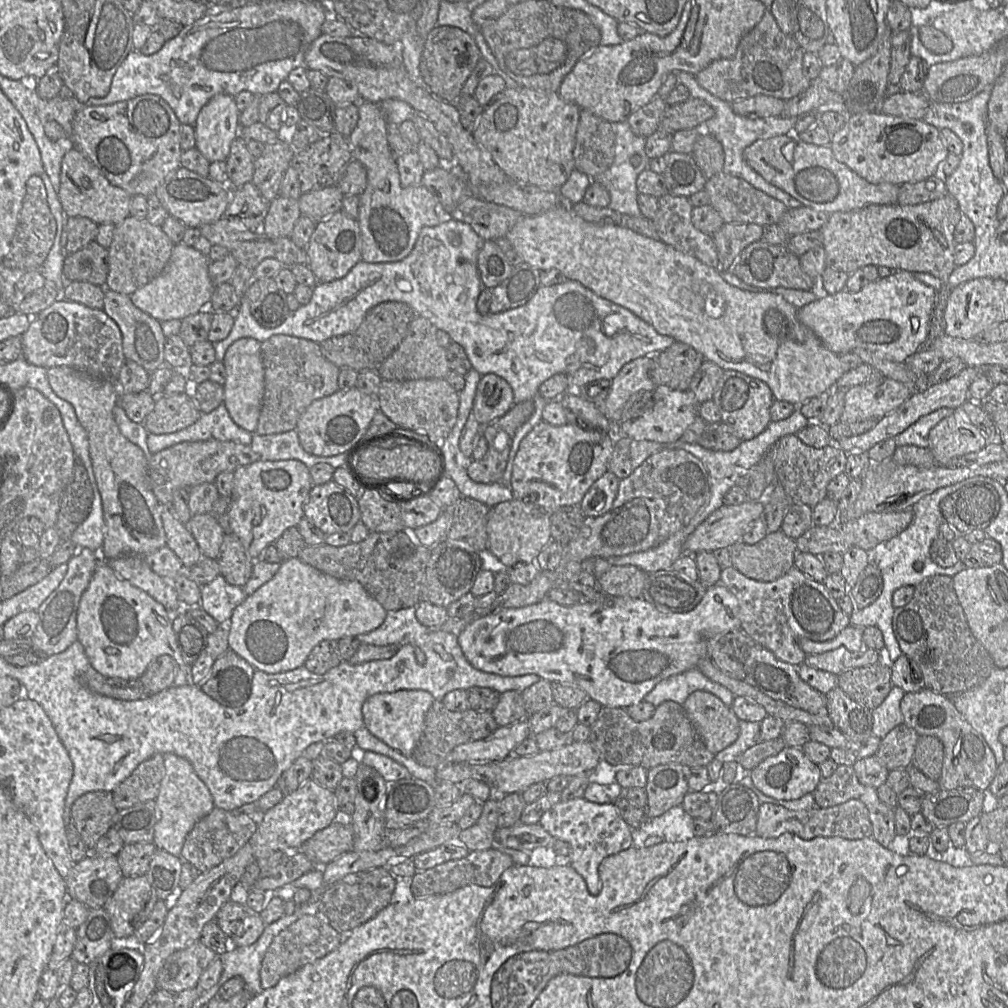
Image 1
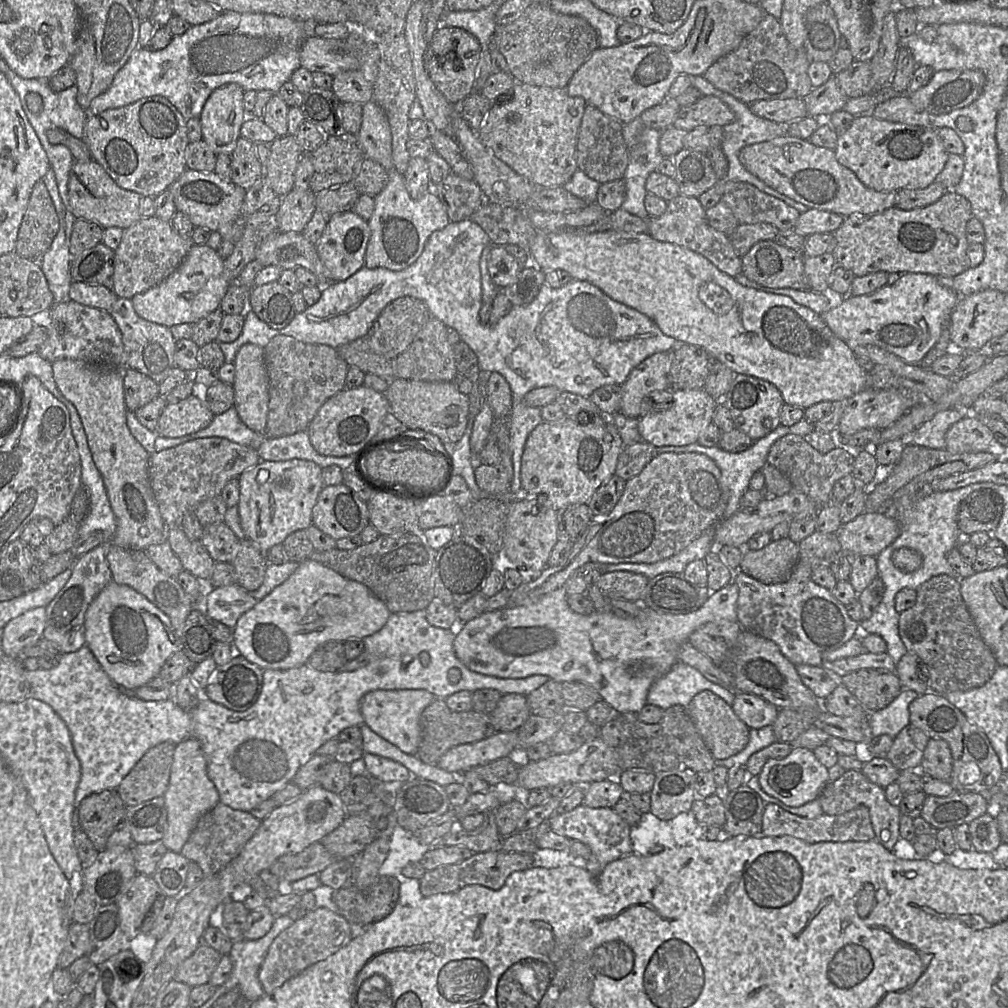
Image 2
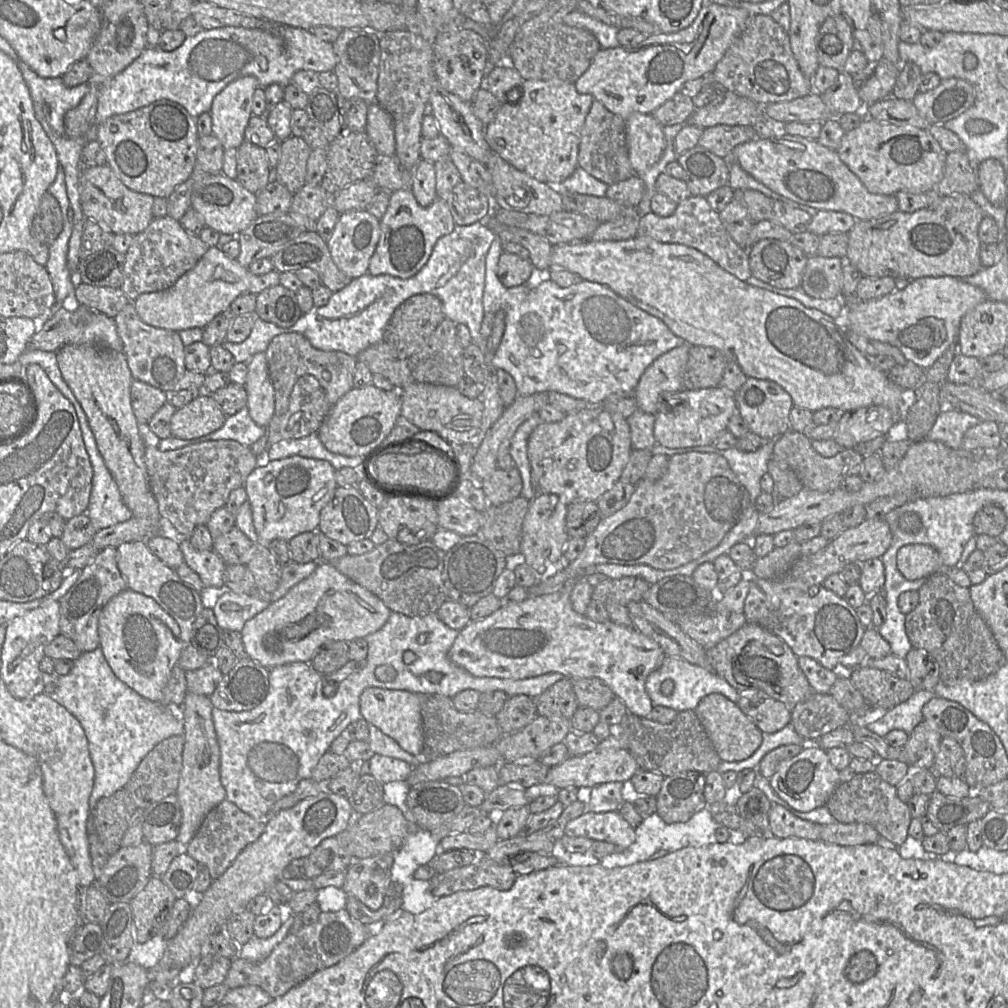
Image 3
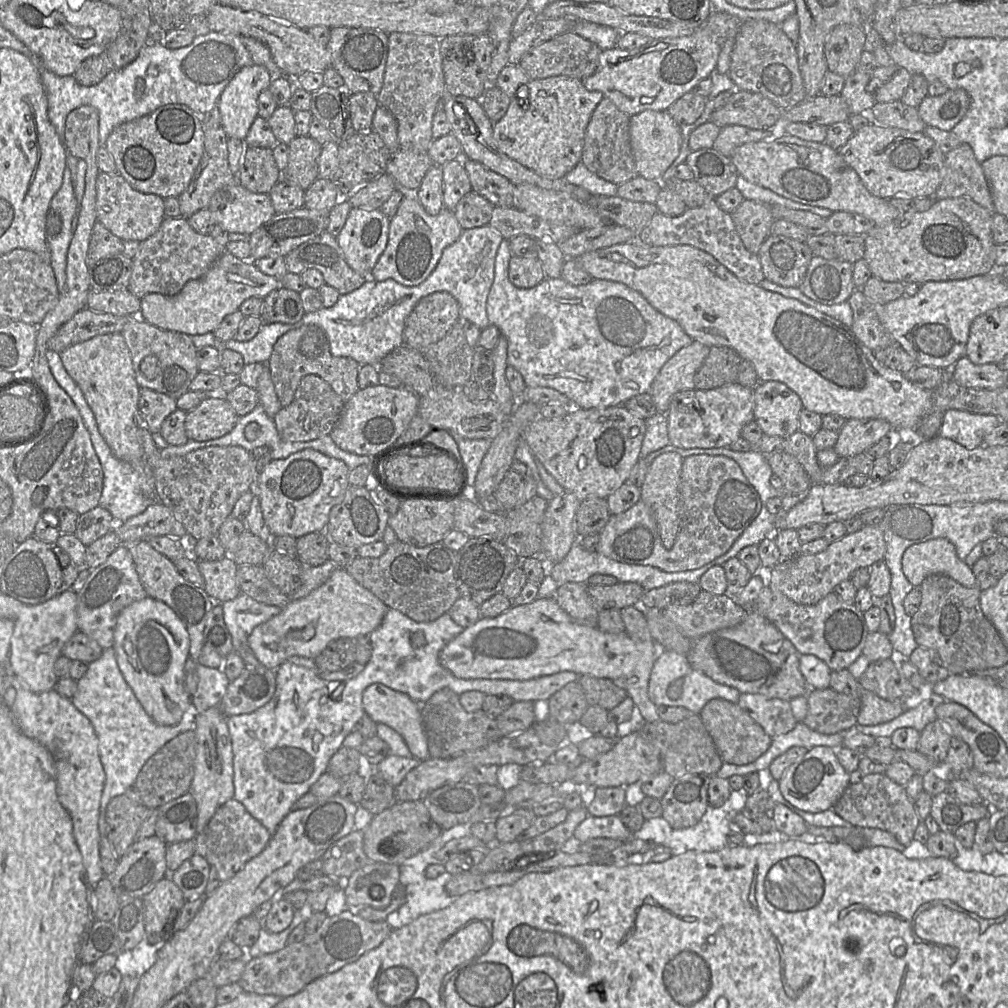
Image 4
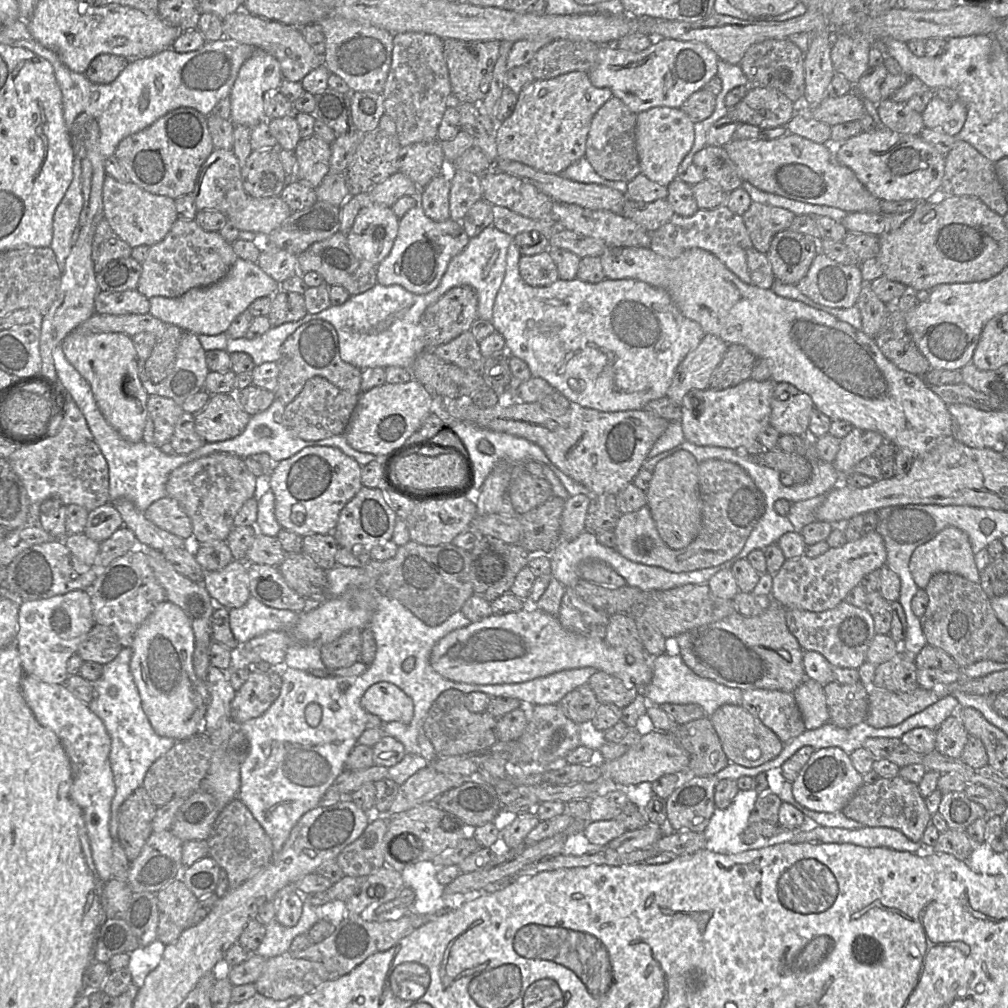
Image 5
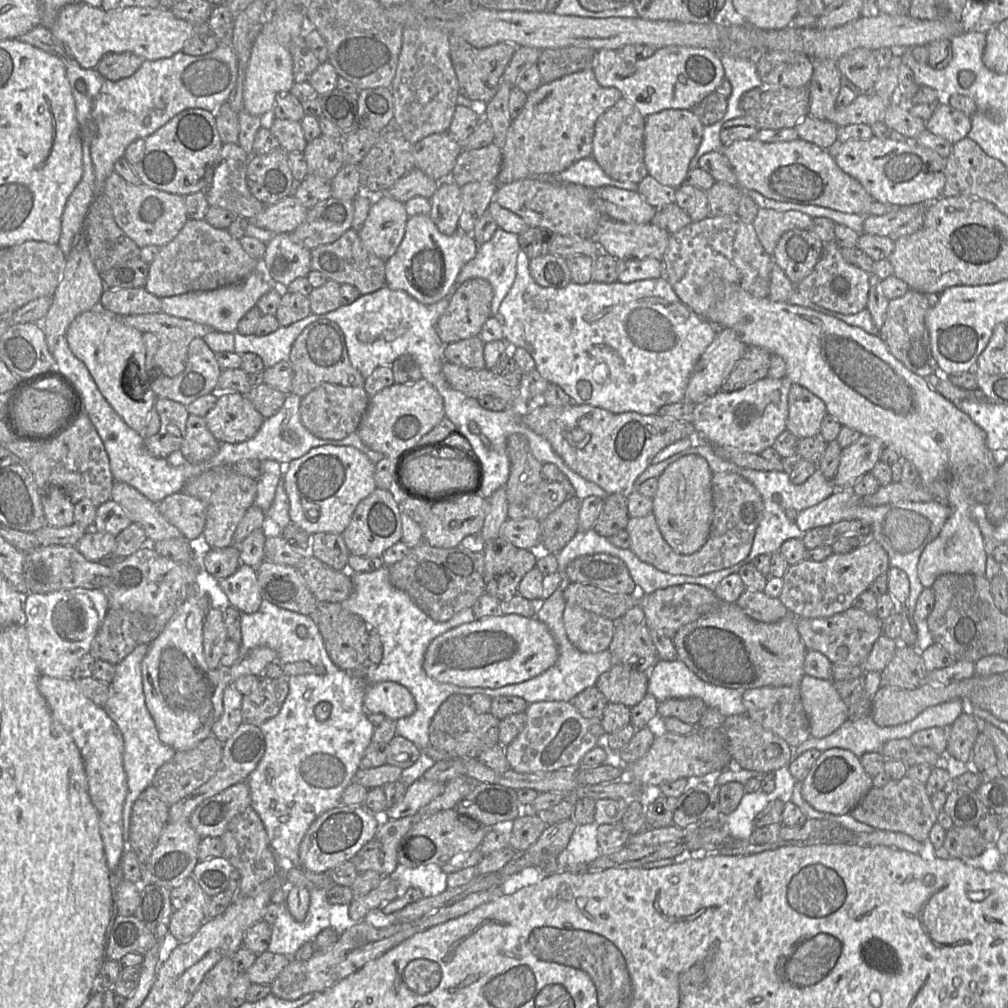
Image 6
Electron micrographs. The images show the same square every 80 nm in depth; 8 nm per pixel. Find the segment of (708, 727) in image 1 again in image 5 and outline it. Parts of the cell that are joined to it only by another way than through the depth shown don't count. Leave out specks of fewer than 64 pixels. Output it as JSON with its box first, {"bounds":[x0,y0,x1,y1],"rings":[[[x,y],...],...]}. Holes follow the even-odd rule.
{"bounds":[709,705,784,767],"rings":[[[722,705],[709,716],[709,719],[730,763],[757,767],[776,758],[783,749],[784,743],[780,738],[741,705]]]}

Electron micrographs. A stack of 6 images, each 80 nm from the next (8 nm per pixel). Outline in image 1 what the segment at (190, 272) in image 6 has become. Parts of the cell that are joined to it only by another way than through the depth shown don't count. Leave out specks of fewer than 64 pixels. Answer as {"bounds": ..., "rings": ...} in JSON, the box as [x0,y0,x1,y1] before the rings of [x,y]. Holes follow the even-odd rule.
{"bounds":[106,216,174,295],"rings":[[[129,216],[120,224],[114,224],[113,240],[108,247],[109,271],[106,287],[125,295],[153,280],[166,266],[174,243],[161,226],[151,224],[146,218]]]}

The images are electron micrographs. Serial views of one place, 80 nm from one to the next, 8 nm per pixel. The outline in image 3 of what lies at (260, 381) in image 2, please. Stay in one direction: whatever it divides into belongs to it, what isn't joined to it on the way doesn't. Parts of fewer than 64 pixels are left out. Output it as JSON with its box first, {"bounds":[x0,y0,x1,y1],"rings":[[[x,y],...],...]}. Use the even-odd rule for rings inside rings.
{"bounds":[244,352,275,427],"rings":[[[265,352],[254,354],[248,362],[244,387],[250,417],[257,425],[267,427],[274,416],[275,395]]]}

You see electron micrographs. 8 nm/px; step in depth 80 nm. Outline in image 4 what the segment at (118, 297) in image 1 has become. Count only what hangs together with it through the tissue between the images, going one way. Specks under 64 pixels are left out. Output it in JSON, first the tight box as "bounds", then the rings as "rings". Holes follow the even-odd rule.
{"bounds":[120,317,221,399],"rings":[[[141,317],[130,320],[120,333],[130,351],[135,378],[140,388],[148,388],[177,399],[190,391],[189,385],[199,371],[221,372],[220,350],[211,346],[197,348],[188,334],[161,329]],[[148,355],[156,356],[161,368],[160,374],[154,379],[148,379],[140,368],[141,361]]]}

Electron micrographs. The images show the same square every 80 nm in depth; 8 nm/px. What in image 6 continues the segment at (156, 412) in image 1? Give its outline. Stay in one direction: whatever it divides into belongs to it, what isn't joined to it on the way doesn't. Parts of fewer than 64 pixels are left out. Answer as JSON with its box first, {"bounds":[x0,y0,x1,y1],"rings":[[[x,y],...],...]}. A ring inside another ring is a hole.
{"bounds":[204,393,265,443],"rings":[[[218,393],[215,406],[204,418],[209,431],[220,443],[251,439],[265,420],[241,393]]]}

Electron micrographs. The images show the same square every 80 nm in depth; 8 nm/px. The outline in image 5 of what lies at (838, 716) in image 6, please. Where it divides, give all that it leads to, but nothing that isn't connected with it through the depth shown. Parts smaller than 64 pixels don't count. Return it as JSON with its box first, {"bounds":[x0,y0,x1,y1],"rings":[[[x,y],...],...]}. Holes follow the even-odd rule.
{"bounds":[793,678,829,730],"rings":[[[807,678],[793,692],[807,730],[820,728],[829,722],[823,687],[820,683]]]}

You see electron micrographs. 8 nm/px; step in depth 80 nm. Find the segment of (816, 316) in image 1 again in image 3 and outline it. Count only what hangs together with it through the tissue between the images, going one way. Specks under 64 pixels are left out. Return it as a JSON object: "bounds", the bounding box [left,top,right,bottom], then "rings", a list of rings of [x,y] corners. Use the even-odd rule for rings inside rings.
{"bounds":[845,277,986,369],"rings":[[[920,277],[909,280],[904,289],[847,308],[845,329],[895,346],[907,360],[926,369],[956,342],[962,317],[986,299],[982,289],[962,278]]]}

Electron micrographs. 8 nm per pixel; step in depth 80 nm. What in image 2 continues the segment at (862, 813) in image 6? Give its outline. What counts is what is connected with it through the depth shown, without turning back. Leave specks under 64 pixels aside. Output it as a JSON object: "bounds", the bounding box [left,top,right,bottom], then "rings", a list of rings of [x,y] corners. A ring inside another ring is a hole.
{"bounds":[818,770,901,850],"rings":[[[846,770],[842,776],[828,783],[822,789],[818,800],[824,813],[829,815],[839,815],[848,812],[860,805],[864,805],[869,810],[875,839],[888,850],[893,849],[900,839],[899,821],[901,811],[899,806],[894,806],[888,802],[884,788],[871,782],[860,770]]]}

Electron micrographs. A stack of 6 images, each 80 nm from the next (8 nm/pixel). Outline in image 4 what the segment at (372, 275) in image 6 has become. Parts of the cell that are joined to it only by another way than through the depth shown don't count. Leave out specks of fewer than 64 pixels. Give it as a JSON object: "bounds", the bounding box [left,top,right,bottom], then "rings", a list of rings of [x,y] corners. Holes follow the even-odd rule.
{"bounds":[284,232,371,295],"rings":[[[327,232],[301,244],[284,256],[287,272],[300,275],[306,269],[318,270],[324,283],[335,288],[340,295],[361,287],[371,274],[354,271],[345,261],[336,237]]]}

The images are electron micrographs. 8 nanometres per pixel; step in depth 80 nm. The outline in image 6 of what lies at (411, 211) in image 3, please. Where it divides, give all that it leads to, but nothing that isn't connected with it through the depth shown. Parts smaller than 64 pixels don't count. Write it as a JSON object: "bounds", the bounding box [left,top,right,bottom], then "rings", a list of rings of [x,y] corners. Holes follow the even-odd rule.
{"bounds":[386,215,477,304],"rings":[[[428,215],[410,216],[402,242],[395,254],[386,260],[386,286],[403,290],[422,304],[437,303],[453,293],[459,272],[475,257],[477,248],[471,234],[458,230],[452,235],[445,235]]]}

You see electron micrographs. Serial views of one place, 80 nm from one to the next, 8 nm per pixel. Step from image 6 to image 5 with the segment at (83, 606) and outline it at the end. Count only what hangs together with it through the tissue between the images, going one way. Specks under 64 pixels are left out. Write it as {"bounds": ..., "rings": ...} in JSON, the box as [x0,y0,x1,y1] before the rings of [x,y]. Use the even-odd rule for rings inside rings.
{"bounds":[14,590,95,684],"rings":[[[72,590],[51,598],[23,601],[18,610],[18,631],[14,642],[18,648],[25,675],[37,677],[50,684],[64,683],[69,677],[68,659],[77,654],[79,645],[95,625],[91,600],[84,590]]]}

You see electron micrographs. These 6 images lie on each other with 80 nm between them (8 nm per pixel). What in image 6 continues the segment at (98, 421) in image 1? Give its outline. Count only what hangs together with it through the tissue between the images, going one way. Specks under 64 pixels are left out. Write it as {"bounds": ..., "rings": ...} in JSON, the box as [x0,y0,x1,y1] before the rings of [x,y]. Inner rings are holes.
{"bounds":[65,307,158,434],"rings":[[[97,307],[80,314],[65,336],[70,350],[86,365],[99,391],[111,407],[130,428],[143,434],[158,398],[152,390],[146,390],[136,374],[136,362],[140,370],[145,370],[146,366],[143,333],[122,323],[119,315]]]}

